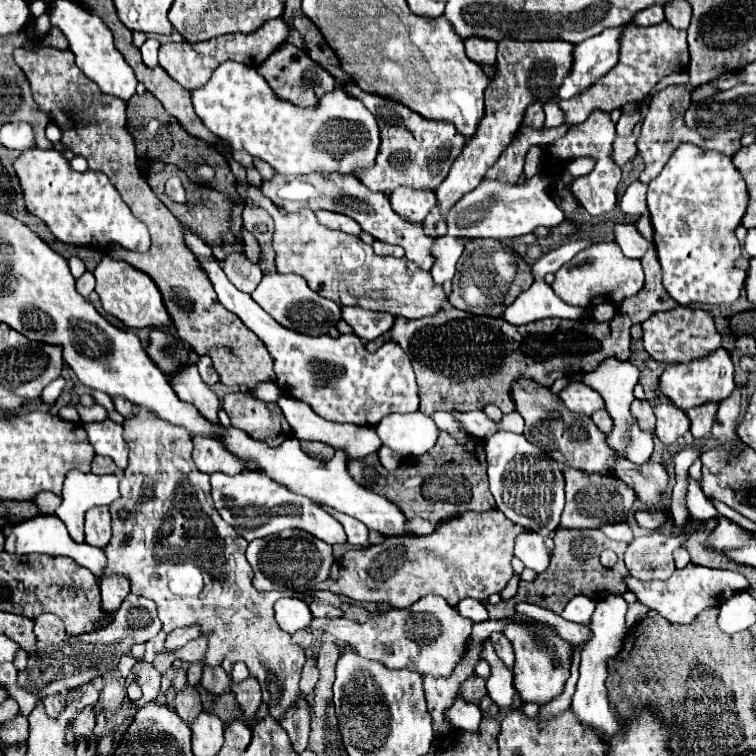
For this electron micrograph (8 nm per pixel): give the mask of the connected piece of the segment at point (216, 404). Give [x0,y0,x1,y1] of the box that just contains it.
[169,366,221,422]

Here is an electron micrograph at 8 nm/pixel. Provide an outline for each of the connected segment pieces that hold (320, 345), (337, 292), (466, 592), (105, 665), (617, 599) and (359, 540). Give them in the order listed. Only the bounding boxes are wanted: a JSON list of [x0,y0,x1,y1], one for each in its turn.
[[199,258,419,426],[228,156,449,318],[301,510,531,608],[19,594,161,698],[571,596,627,736],[321,504,369,546]]

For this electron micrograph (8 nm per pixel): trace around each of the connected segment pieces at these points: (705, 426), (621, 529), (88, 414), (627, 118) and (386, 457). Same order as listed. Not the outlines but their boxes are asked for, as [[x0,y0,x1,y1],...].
[[687,404,719,440],[601,522,633,542],[75,404,107,424],[617,108,641,136],[379,446,402,471]]

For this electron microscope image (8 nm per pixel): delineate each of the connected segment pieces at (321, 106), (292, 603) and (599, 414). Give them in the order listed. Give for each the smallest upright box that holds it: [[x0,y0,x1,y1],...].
[[191,62,379,176],[275,598,313,634],[591,410,613,432]]

